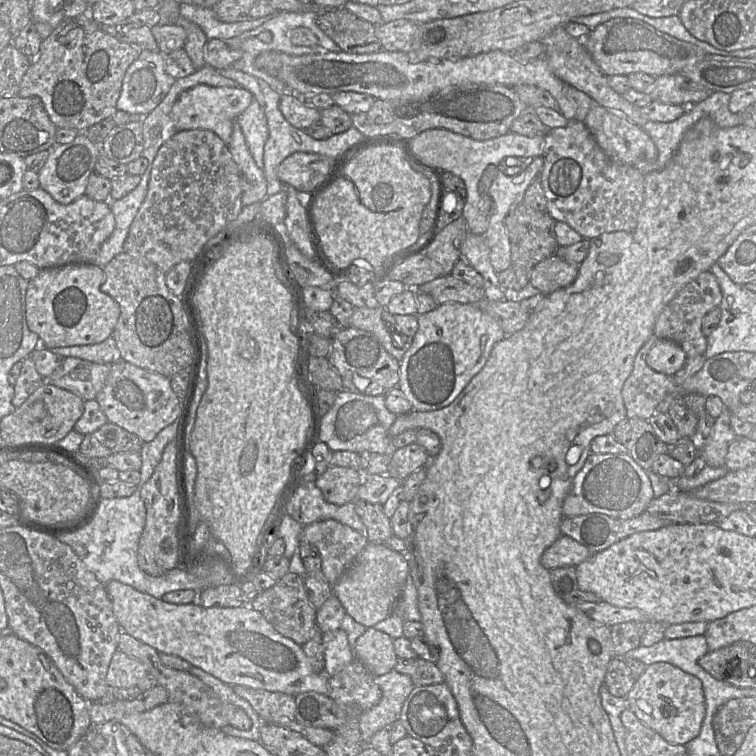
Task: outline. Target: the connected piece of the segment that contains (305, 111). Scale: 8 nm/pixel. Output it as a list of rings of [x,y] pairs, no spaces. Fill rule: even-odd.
[[[292,91],[281,94],[279,108],[285,119],[298,129],[306,130],[315,123],[321,123],[321,110],[305,105]]]

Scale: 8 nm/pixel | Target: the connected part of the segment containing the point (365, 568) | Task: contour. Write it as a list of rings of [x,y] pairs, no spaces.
[[[368,542],[354,563],[333,586],[333,595],[356,622],[366,628],[373,627],[393,613],[404,590],[408,574],[407,554],[396,552],[385,544]]]

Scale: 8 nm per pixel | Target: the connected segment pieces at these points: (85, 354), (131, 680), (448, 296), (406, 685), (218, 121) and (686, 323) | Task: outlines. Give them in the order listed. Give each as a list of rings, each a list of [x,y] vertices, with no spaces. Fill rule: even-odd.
[[[112,336],[97,344],[50,349],[63,357],[75,357],[95,363],[115,363],[121,360],[120,351]]]
[[[117,650],[111,658],[106,682],[111,689],[130,688],[137,686],[147,674],[142,662]]]
[[[451,274],[443,275],[418,287],[420,292],[429,294],[438,304],[448,302],[478,303],[484,298],[484,289],[472,286]]]
[[[396,669],[376,676],[375,683],[382,691],[382,698],[377,705],[365,711],[359,721],[361,735],[366,743],[370,743],[377,731],[399,719],[403,704],[415,687],[412,676],[397,672]]]
[[[205,84],[183,91],[171,109],[176,130],[206,129],[229,143],[237,117],[252,103],[255,95],[242,87],[213,87]]]
[[[710,271],[700,273],[695,279],[683,286],[673,299],[664,307],[654,324],[654,335],[677,343],[687,357],[705,355],[707,337],[702,331],[705,315],[720,306],[722,291],[715,275]]]

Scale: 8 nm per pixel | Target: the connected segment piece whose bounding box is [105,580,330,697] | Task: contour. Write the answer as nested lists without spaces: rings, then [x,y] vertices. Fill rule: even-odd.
[[[116,580],[108,582],[105,587],[122,632],[151,646],[158,653],[178,656],[230,686],[244,685],[294,697],[309,691],[328,696],[330,675],[324,670],[315,672],[302,646],[278,633],[250,603],[240,607],[204,608],[199,604],[164,602]]]

